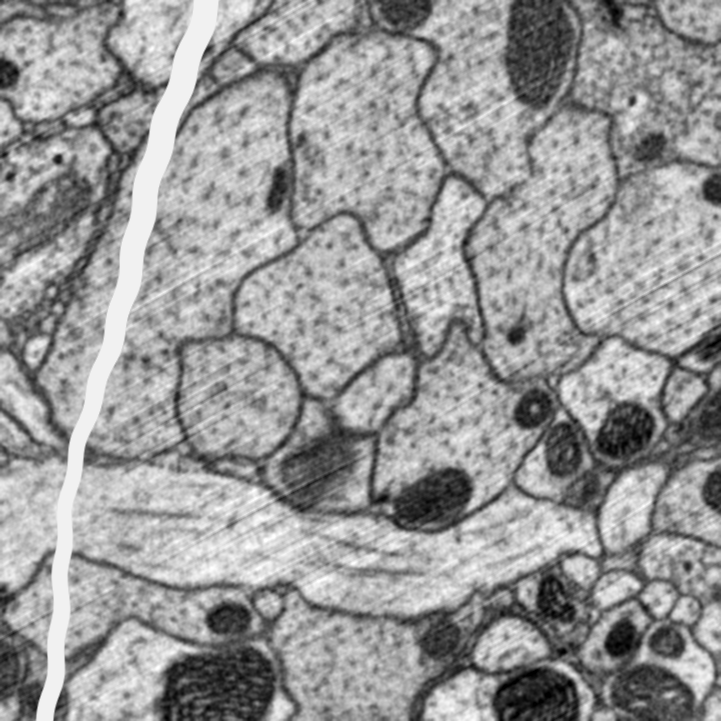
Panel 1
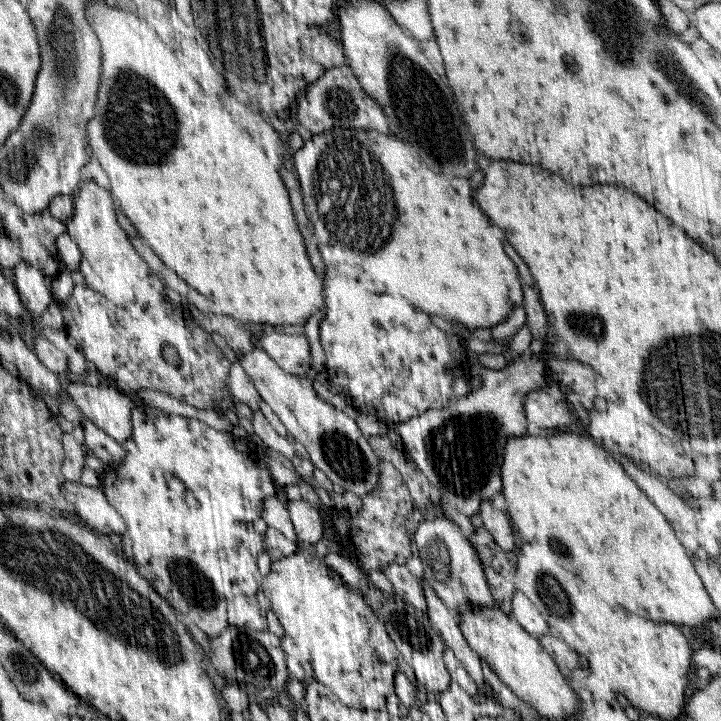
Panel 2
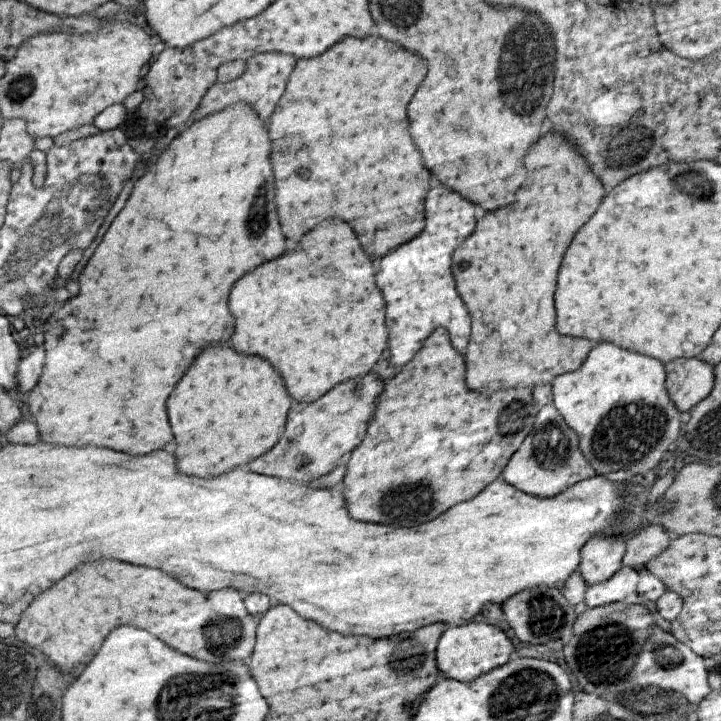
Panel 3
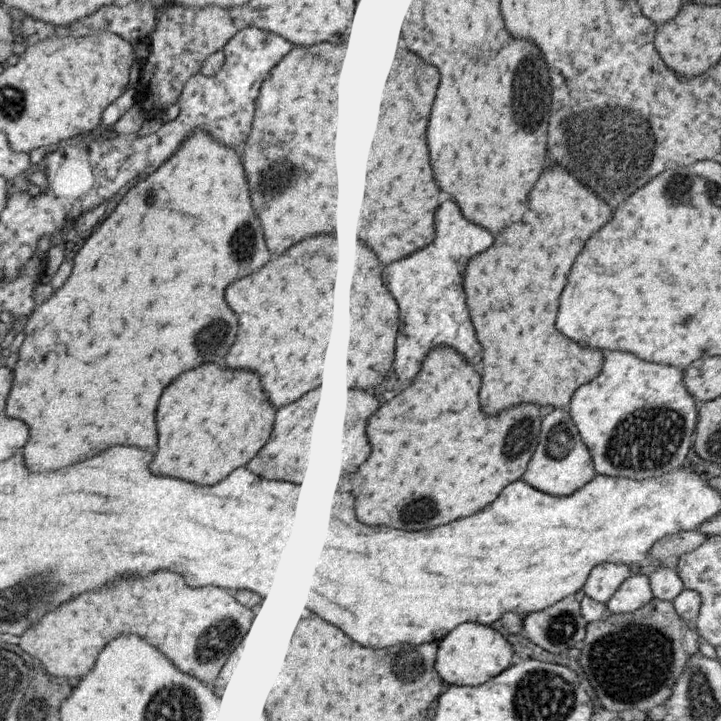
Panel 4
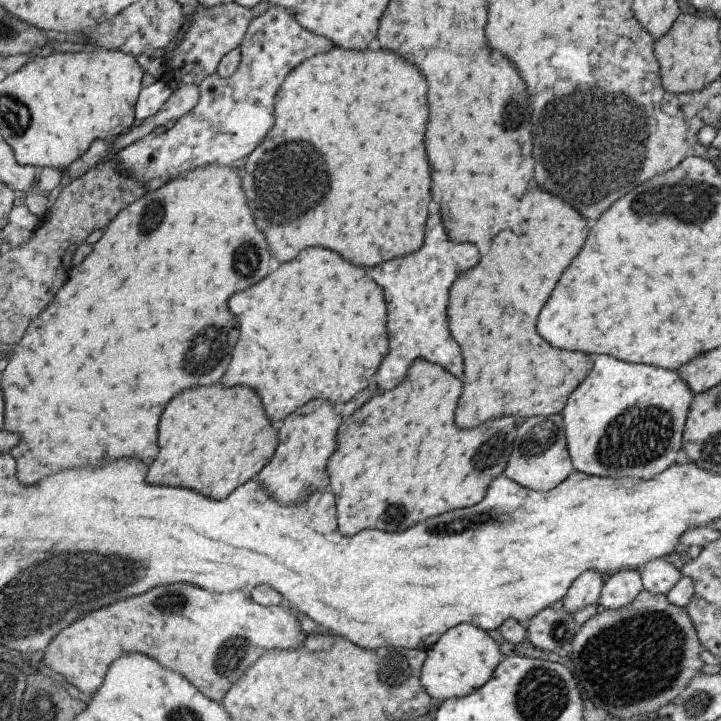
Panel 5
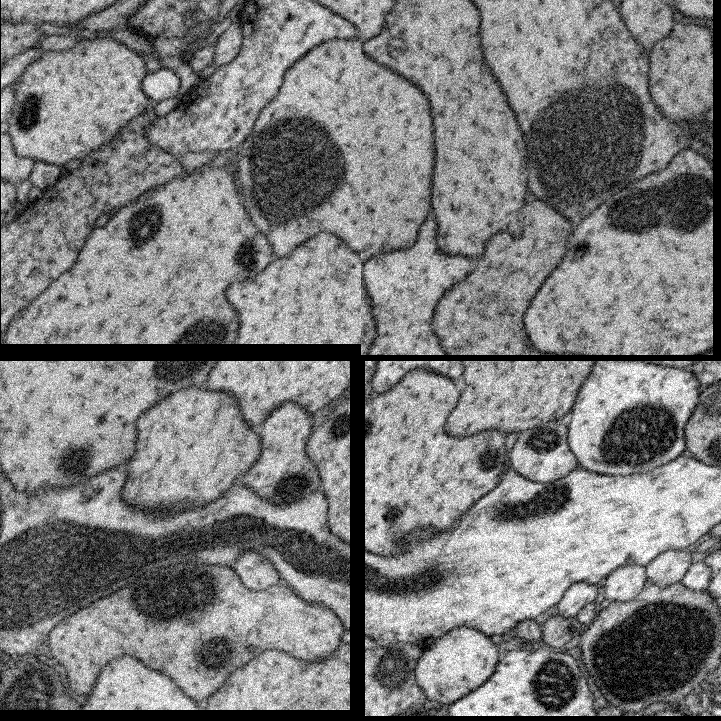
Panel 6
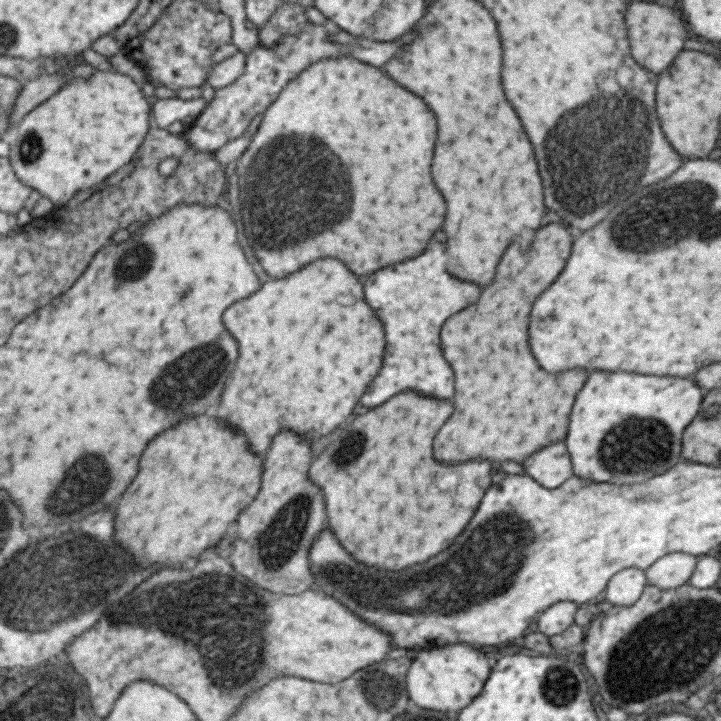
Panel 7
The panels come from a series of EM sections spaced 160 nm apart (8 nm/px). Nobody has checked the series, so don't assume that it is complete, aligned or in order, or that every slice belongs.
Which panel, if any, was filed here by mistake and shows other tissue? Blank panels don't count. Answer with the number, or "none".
2

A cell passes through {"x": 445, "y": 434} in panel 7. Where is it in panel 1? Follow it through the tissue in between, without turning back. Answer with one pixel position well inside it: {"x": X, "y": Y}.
{"x": 518, "y": 252}

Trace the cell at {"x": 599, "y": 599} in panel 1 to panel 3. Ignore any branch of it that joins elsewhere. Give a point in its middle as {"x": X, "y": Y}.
{"x": 621, "y": 587}

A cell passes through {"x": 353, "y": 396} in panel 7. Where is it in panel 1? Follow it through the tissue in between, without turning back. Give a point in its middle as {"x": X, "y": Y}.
{"x": 328, "y": 307}

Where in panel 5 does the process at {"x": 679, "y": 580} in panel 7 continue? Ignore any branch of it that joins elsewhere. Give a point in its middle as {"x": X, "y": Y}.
{"x": 658, "y": 577}

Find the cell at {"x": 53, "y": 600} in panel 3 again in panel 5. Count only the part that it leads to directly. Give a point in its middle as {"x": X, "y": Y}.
{"x": 212, "y": 638}

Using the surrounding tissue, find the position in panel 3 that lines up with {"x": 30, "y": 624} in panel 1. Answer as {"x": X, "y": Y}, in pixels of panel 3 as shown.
{"x": 37, "y": 626}

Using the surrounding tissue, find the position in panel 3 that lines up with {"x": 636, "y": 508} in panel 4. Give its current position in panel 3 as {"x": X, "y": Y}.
{"x": 625, "y": 506}

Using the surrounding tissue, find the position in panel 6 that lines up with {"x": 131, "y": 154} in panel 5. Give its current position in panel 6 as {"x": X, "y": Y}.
{"x": 132, "y": 137}

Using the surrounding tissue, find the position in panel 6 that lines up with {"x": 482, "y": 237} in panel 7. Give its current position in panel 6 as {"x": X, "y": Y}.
{"x": 474, "y": 231}

